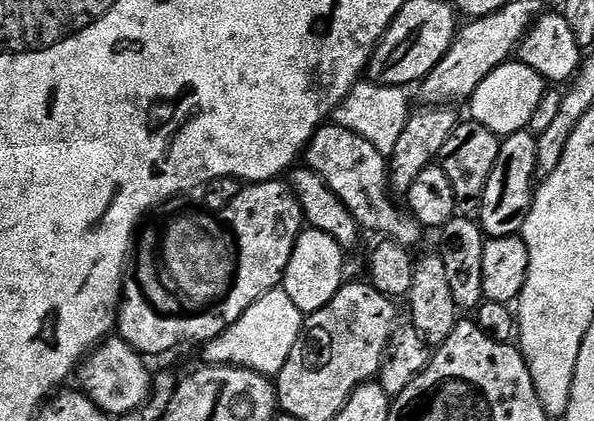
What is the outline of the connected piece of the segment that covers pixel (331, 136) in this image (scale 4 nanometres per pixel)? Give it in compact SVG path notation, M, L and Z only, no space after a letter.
M326 123L315 131L309 140L309 146L303 154L304 164L343 199L343 203L356 215L356 219L366 229L374 229L382 238L397 241L410 249L414 248L425 235L424 228L418 224L412 214L404 213L394 207L394 194L389 184L389 162L371 143L356 134L334 123Z

